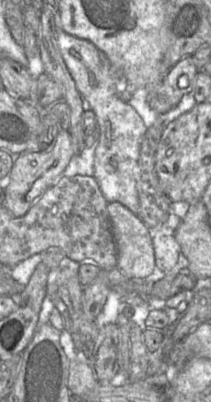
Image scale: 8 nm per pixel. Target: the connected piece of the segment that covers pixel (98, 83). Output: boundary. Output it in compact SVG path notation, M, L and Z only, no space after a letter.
M58 27L56 41L76 88L86 106L96 115L100 135L95 149L94 176L99 188L108 203L119 202L138 214L139 156L148 128L135 109L119 98L115 83L109 74L111 63L102 51L91 42L71 36Z

